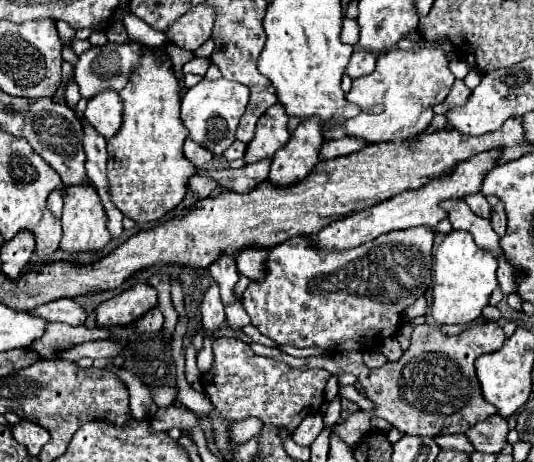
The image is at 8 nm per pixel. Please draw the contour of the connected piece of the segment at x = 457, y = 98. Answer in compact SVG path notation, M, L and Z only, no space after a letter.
M456 80L454 86L452 86L452 90L450 90L450 94L446 96L446 100L442 104L434 106L434 112L436 114L446 114L448 110L464 104L468 100L468 94L470 94L470 88L462 80Z

